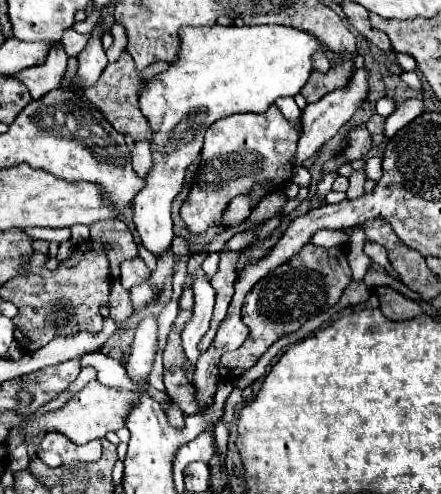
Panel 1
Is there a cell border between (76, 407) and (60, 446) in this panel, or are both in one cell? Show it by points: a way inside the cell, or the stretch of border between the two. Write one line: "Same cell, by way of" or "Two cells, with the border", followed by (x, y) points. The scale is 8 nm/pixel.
Two cells, with the border (46, 433), (58, 432), (65, 435), (76, 445), (85, 445), (96, 439), (101, 440)

